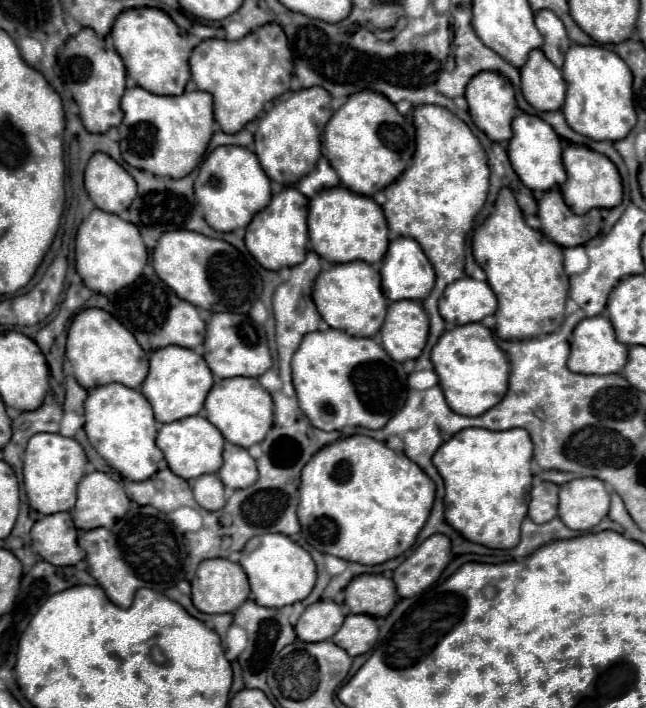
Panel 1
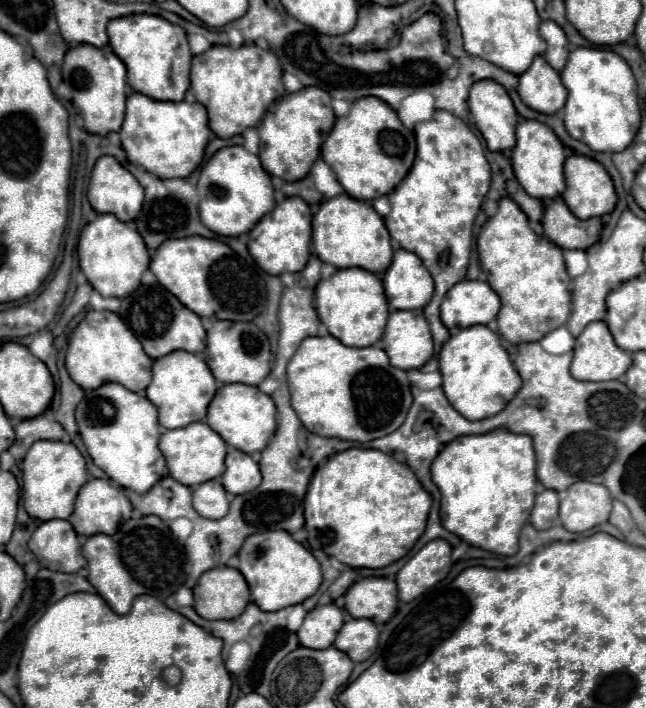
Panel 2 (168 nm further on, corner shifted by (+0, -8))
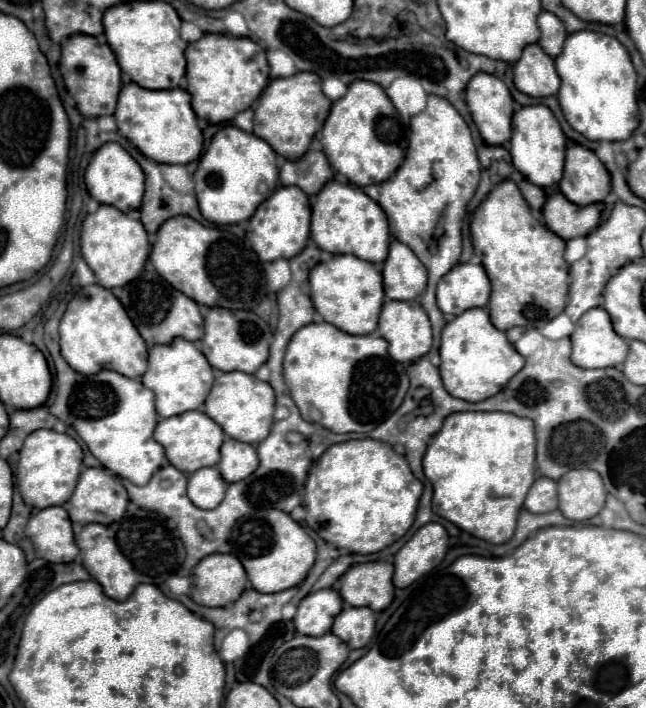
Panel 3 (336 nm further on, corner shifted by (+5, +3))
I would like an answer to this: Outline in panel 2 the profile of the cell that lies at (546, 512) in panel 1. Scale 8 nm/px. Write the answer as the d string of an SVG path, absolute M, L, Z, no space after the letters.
M542 490L540 494L536 494L530 524L538 530L546 530L554 526L556 520L558 520L558 494L554 490Z

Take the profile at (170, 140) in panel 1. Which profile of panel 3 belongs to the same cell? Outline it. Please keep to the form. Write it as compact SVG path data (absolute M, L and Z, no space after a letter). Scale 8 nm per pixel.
M127 83L119 95L115 119L119 133L127 137L145 157L157 163L187 165L199 159L203 151L203 135L197 127L197 117L191 109L191 97L185 89L151 91L139 87L137 83Z

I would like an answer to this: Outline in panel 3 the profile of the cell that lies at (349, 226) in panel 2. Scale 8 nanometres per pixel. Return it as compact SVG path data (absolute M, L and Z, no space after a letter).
M329 181L321 193L310 198L311 239L329 253L351 253L371 263L383 263L389 249L389 225L385 211L365 191L351 183Z

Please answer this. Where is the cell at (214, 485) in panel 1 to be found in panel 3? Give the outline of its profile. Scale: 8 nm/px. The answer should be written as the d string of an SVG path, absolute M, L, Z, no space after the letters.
M203 467L189 475L187 495L201 509L215 509L227 491L227 481L217 467Z

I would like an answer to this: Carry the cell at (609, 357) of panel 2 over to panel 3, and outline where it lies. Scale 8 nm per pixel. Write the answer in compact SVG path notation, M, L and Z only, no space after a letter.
M589 309L571 333L573 353L571 361L583 369L617 367L627 357L627 341L613 331L611 317L605 309Z

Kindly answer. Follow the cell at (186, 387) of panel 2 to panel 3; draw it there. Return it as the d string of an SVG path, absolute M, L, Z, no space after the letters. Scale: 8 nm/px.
M175 337L167 345L153 345L149 349L149 369L141 377L143 385L155 393L155 409L161 417L181 415L203 407L205 397L213 385L213 367L205 361L205 355L183 337Z

